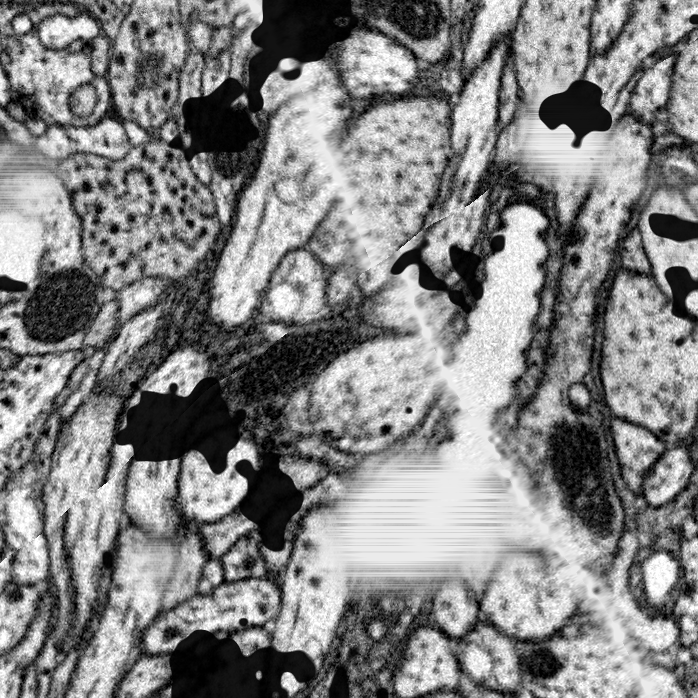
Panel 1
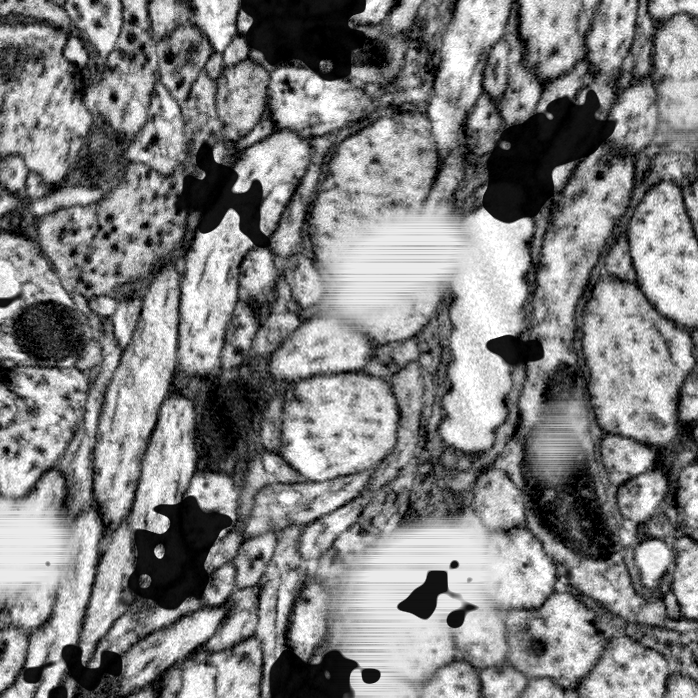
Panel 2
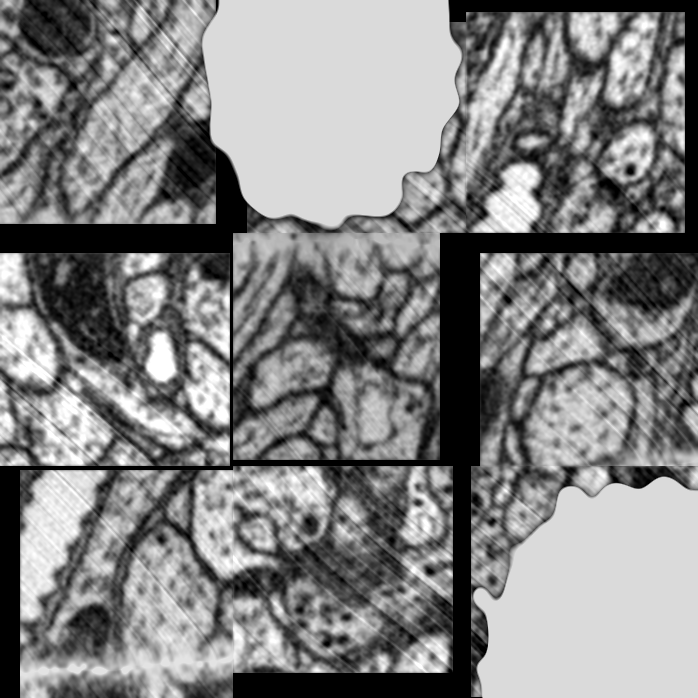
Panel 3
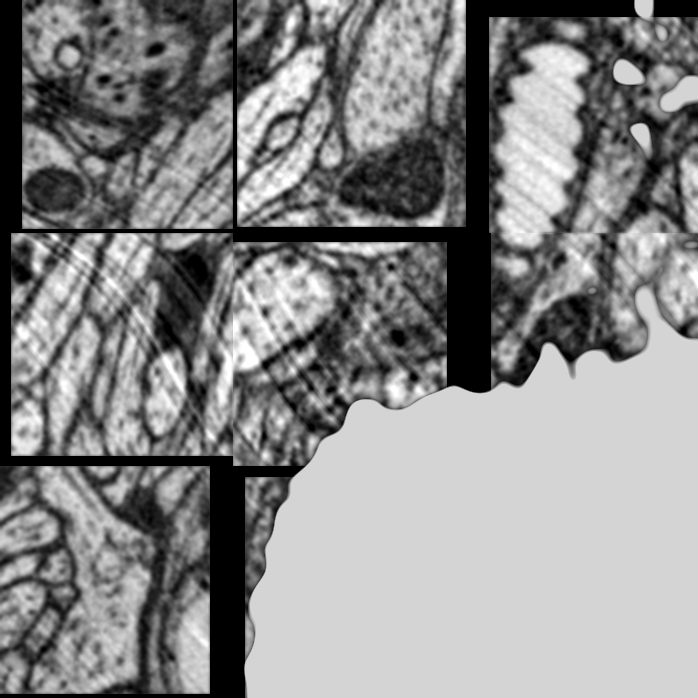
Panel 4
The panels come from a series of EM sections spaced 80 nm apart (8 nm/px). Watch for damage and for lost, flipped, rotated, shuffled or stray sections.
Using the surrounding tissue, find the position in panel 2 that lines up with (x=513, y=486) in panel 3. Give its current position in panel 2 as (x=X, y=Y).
(x=217, y=63)

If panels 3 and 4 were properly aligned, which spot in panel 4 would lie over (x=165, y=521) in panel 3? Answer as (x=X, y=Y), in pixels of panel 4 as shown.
(x=652, y=215)

